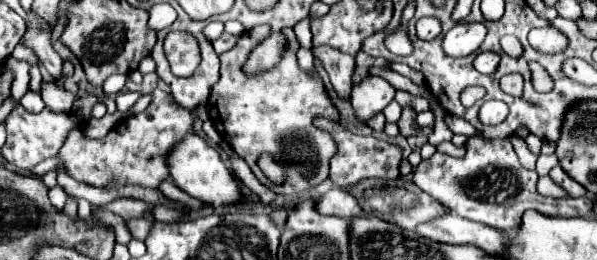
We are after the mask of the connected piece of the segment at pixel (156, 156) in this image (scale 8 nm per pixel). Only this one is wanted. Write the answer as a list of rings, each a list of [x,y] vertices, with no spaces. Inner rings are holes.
[[[156,89],[154,99],[146,111],[124,119],[102,139],[88,139],[78,129],[72,129],[62,149],[58,151],[58,157],[54,155],[34,165],[30,173],[42,177],[44,173],[56,171],[60,165],[64,165],[70,177],[74,177],[76,181],[84,181],[88,185],[120,187],[126,183],[136,183],[142,187],[156,189],[160,181],[170,179],[168,169],[164,165],[164,155],[176,141],[180,141],[186,133],[192,131],[192,123],[194,115],[188,109],[180,107],[170,93]]]

